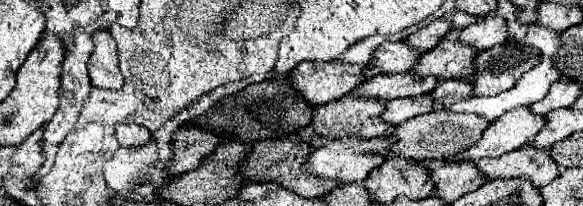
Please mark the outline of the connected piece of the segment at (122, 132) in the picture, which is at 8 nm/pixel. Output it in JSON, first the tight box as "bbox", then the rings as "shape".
{"bbox":[116,123,150,145],"shape":[[[120,123],[116,125],[116,139],[120,145],[146,145],[150,141],[150,133],[142,125]]]}

